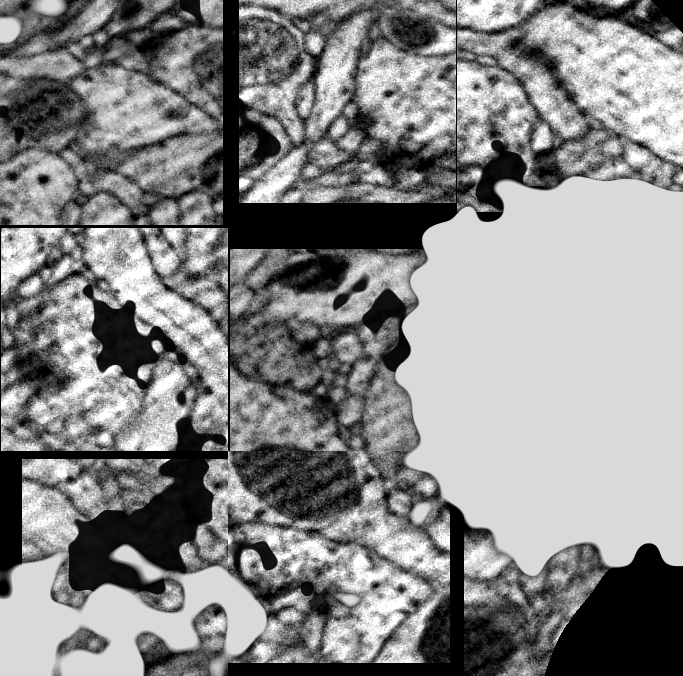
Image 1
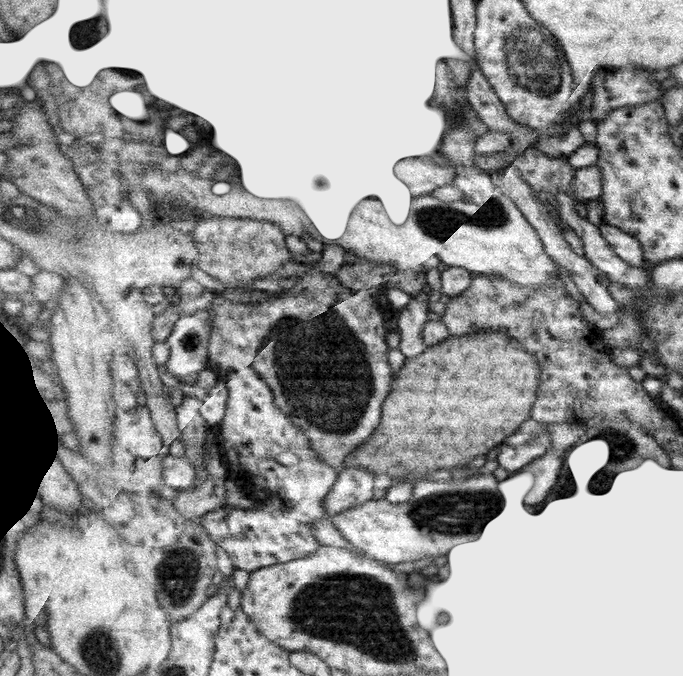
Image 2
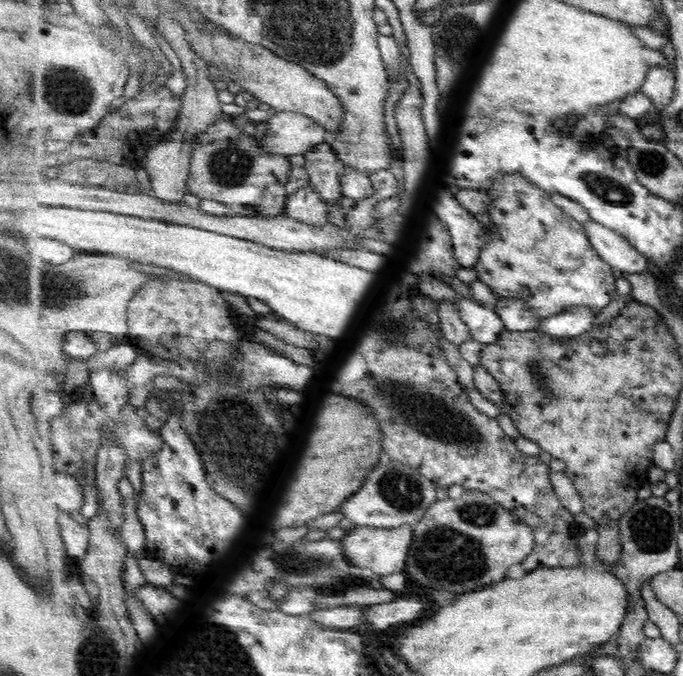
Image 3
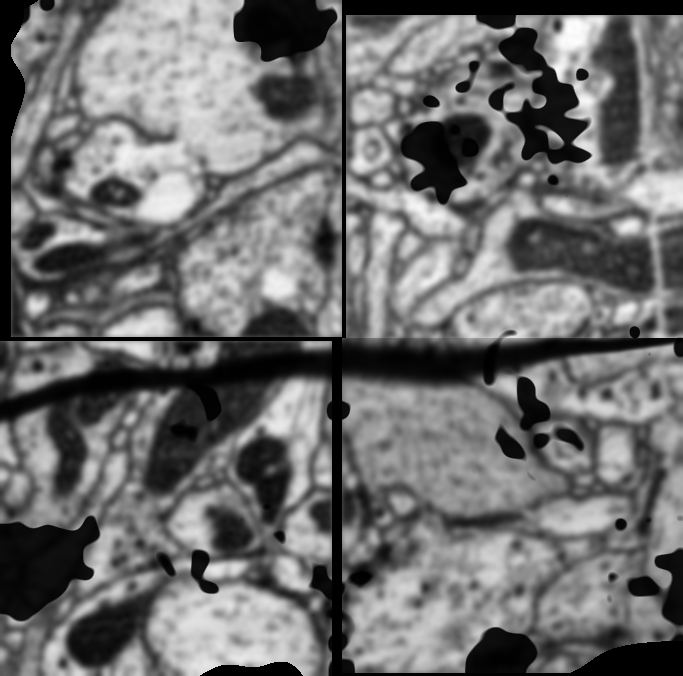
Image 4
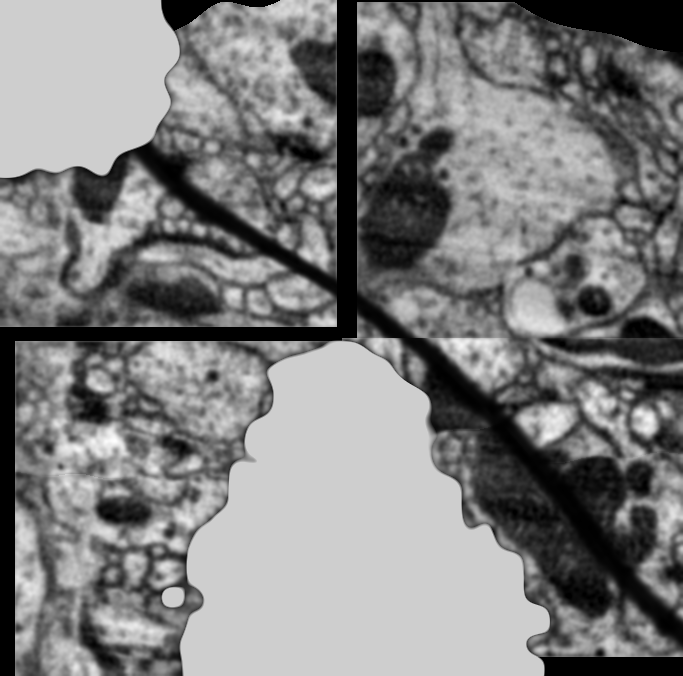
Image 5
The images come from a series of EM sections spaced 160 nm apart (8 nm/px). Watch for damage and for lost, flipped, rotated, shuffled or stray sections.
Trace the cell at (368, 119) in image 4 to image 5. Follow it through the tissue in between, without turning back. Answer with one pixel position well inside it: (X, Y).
(322, 183)

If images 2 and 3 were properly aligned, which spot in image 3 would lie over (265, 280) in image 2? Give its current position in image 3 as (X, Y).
(193, 331)

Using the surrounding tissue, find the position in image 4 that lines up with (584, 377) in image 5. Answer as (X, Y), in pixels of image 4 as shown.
(106, 284)

